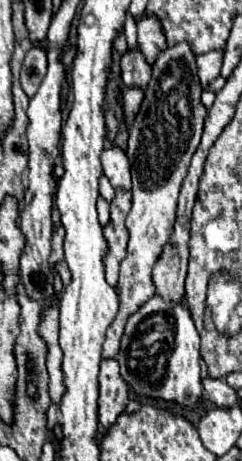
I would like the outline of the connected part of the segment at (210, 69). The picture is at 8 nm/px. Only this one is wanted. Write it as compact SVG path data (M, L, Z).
M217 48L217 50L211 50L207 54L201 54L197 58L197 64L199 64L199 80L203 86L211 84L219 74L221 74L221 66L223 66L223 48Z

